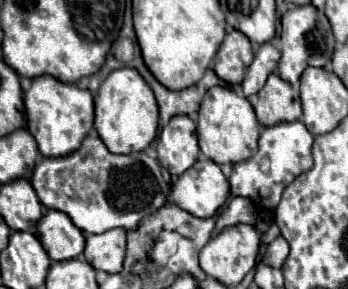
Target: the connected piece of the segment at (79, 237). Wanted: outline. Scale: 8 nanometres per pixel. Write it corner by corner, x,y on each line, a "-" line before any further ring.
49,210
37,224
37,236
51,260
77,258
85,248
83,232
65,212

